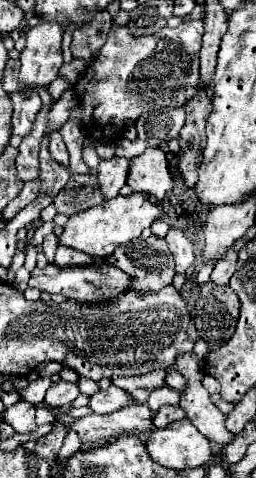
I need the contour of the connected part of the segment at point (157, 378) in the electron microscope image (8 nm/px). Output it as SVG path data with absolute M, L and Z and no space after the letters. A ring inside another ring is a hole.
M153 370L151 374L143 374L143 376L131 376L131 378L119 376L113 380L113 384L127 390L135 402L143 404L153 390L165 386L165 376L167 370Z

